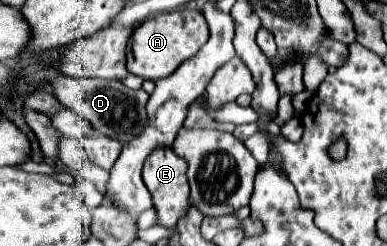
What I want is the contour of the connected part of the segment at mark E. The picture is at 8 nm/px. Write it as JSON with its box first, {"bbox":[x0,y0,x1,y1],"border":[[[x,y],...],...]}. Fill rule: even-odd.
{"bbox":[143,146,189,228],"border":[[[171,146],[155,148],[143,164],[143,182],[153,196],[153,204],[157,208],[159,224],[167,228],[175,228],[179,216],[189,208],[189,184],[187,184],[187,162],[173,152]]]}

